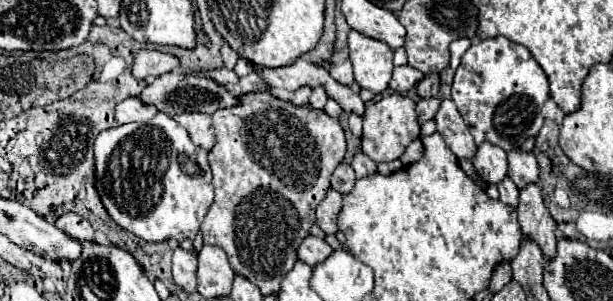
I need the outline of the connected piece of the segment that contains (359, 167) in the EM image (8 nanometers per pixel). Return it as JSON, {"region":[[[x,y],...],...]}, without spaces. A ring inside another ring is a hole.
{"region":[[[356,152],[356,154],[354,154],[354,160],[352,160],[350,166],[354,168],[356,178],[364,178],[364,176],[376,172],[376,162],[370,160],[364,152]]]}

